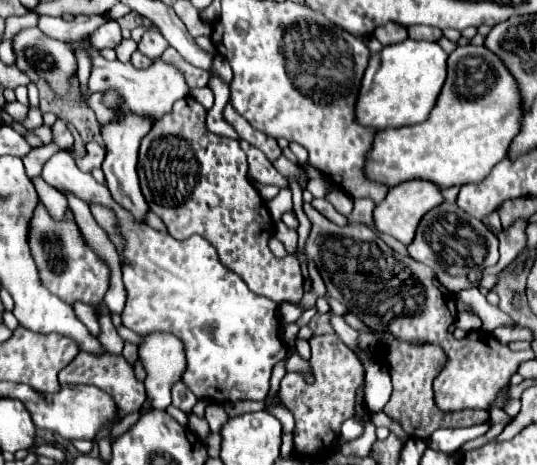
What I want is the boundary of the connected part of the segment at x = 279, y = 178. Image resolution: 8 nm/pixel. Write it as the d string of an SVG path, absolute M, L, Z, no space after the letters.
M248 146L246 152L248 152L246 156L248 156L248 168L252 174L252 180L256 180L260 184L272 184L278 188L290 188L288 178L284 178L258 148Z

